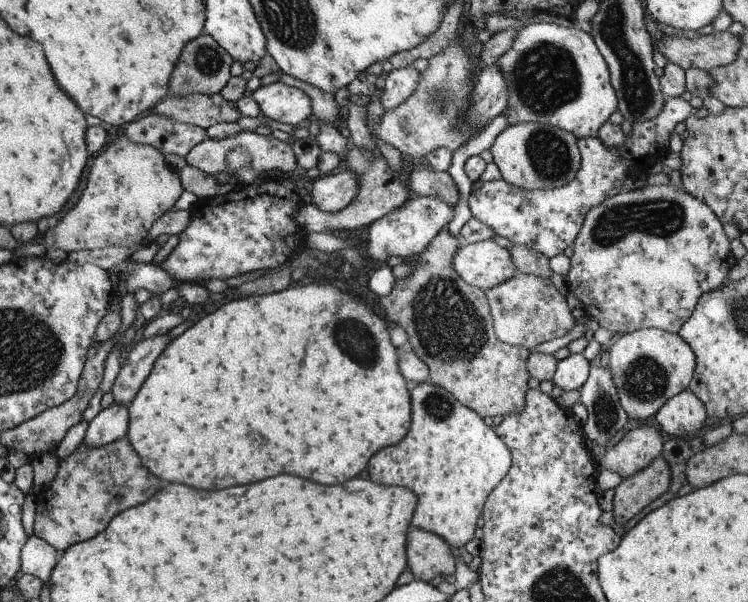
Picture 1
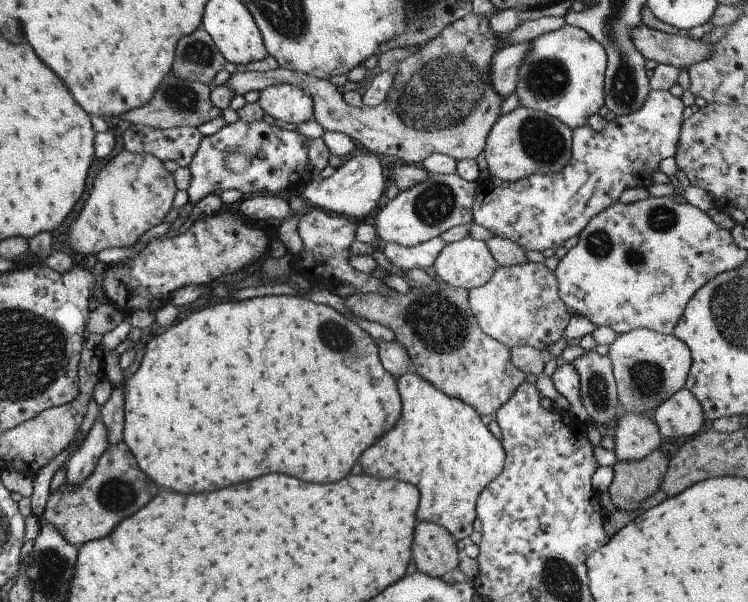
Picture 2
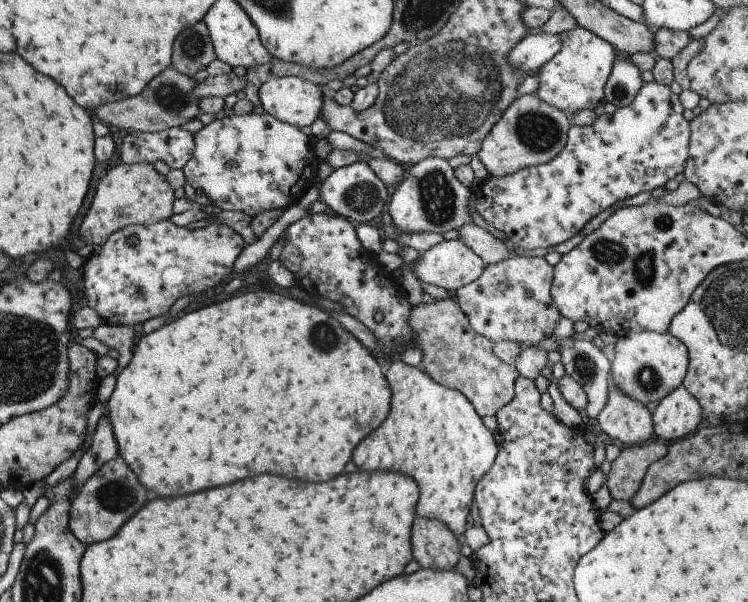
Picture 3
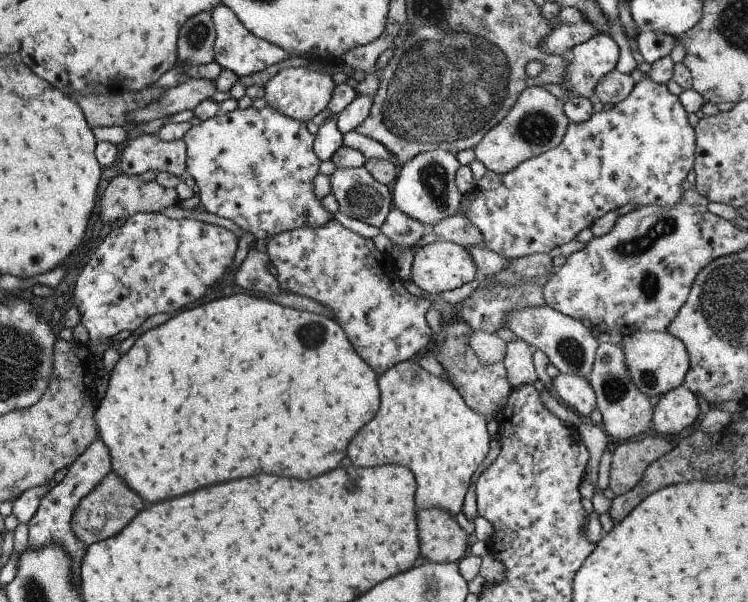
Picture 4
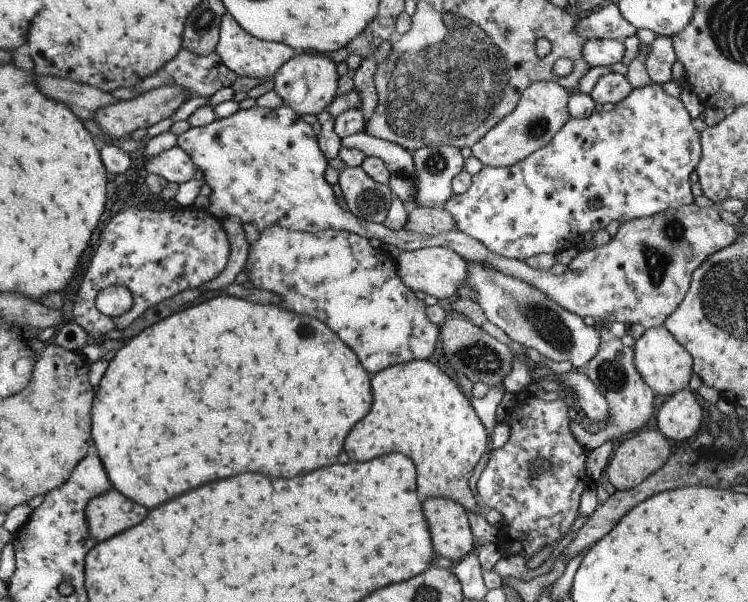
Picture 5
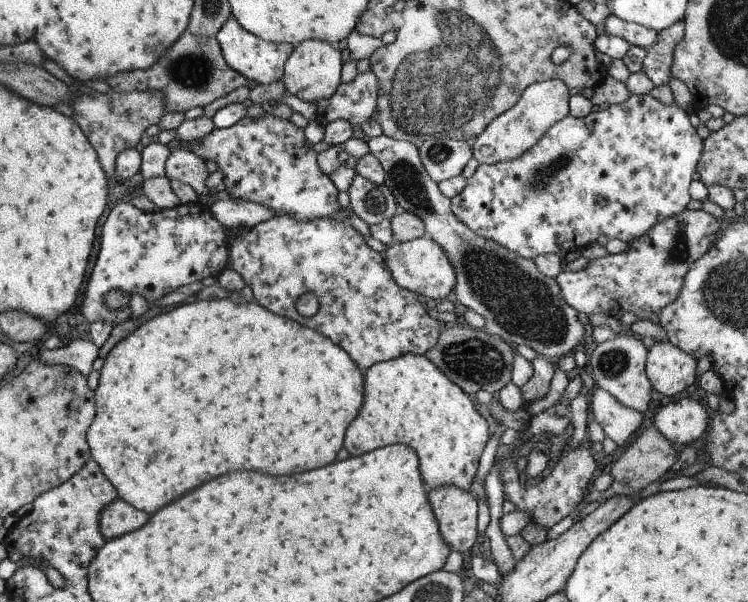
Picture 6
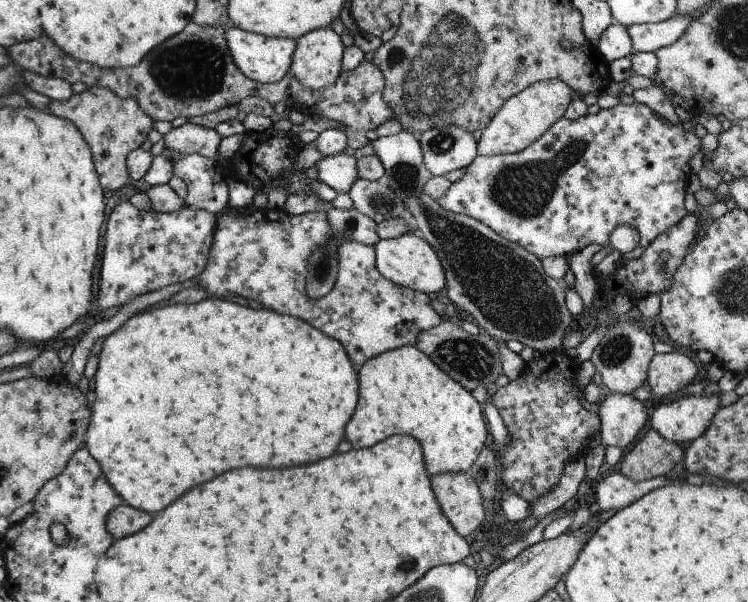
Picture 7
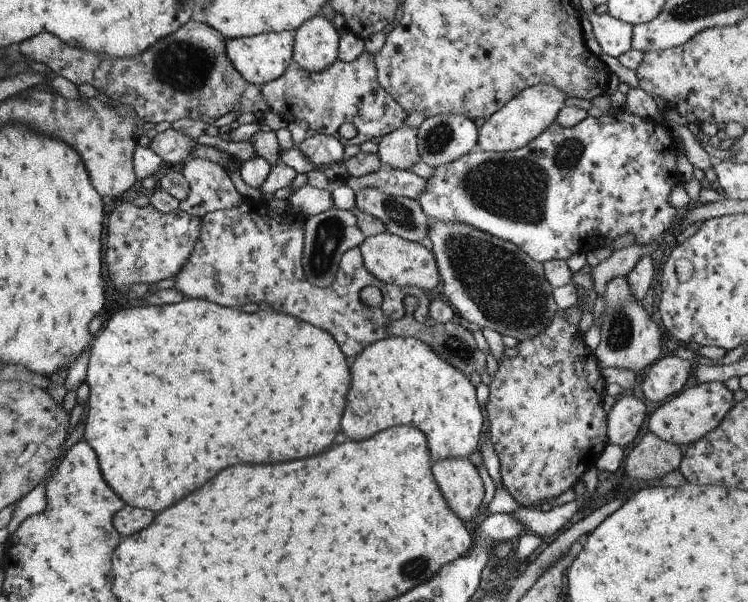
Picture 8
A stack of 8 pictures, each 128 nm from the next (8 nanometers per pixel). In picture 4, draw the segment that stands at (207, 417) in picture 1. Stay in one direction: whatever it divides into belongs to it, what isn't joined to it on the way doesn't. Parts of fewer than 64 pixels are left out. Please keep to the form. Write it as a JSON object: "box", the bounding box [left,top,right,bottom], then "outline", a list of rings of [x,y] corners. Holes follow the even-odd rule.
{"box":[92,291,380,504],"outline":[[[236,291],[233,296],[219,298],[219,300],[205,302],[195,308],[183,310],[183,313],[175,314],[164,324],[140,334],[133,342],[133,346],[121,353],[119,360],[110,371],[105,396],[97,401],[92,420],[96,427],[98,440],[108,451],[110,471],[126,486],[129,486],[139,498],[143,498],[149,504],[169,500],[169,498],[193,492],[197,488],[217,484],[217,482],[245,478],[257,472],[307,480],[307,478],[319,476],[335,468],[337,462],[343,458],[345,446],[351,440],[351,436],[375,416],[380,395],[377,384],[375,384],[375,374],[371,372],[369,366],[365,368],[365,364],[353,352],[341,328],[324,315],[289,310],[289,308],[269,302],[266,298],[263,300],[263,298]]]}

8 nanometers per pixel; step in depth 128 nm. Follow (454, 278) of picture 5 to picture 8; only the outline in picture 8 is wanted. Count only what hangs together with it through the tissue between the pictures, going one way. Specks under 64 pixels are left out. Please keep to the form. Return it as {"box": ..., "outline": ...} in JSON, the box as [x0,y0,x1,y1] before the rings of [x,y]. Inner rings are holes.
{"box":[359,233,437,291],"outline":[[[383,233],[365,237],[359,244],[365,270],[375,278],[395,286],[411,286],[422,291],[432,290],[437,284],[436,260],[432,252],[417,242],[405,240],[395,234]]]}

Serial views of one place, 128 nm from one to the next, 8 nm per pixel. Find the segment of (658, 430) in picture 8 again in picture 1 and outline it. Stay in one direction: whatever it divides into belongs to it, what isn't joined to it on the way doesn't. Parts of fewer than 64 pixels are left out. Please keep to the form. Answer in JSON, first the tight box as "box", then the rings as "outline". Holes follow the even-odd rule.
{"box":[652,388,705,438],"outline":[[[686,388],[668,399],[652,423],[664,437],[691,438],[705,423],[703,404]]]}

